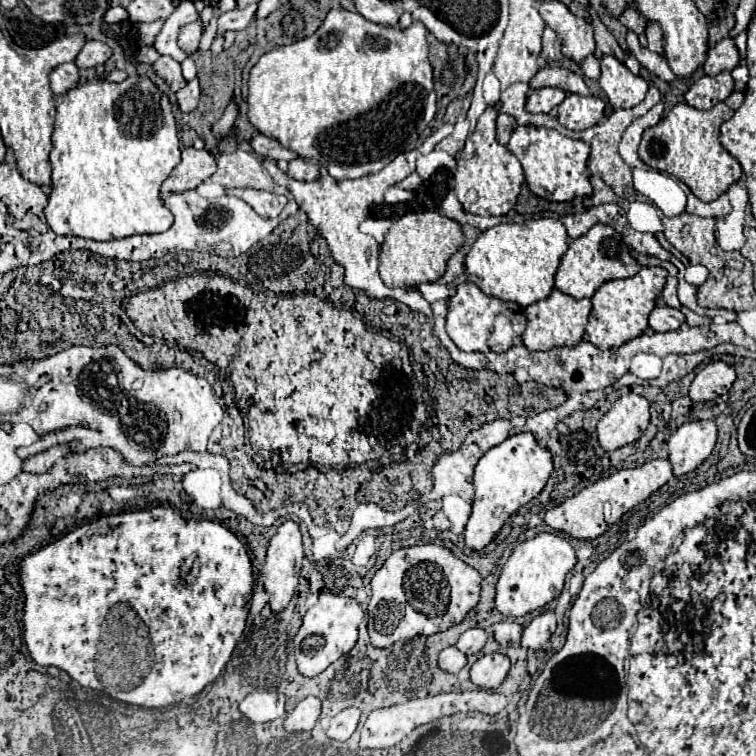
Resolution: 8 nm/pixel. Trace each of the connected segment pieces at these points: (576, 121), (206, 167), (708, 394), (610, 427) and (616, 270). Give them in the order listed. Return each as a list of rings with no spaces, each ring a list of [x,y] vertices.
[[[567,95],[557,107],[557,119],[571,131],[583,131],[593,127],[605,115],[605,101],[599,97]]]
[[[195,147],[183,149],[183,161],[171,171],[163,183],[163,193],[183,193],[195,189],[207,177],[217,171],[215,157],[209,151],[197,151]]]
[[[713,361],[697,373],[695,381],[691,383],[689,397],[691,401],[701,401],[701,403],[713,401],[725,395],[731,389],[733,381],[735,381],[733,367],[723,361]]]
[[[621,395],[613,407],[597,423],[599,445],[605,451],[615,451],[635,443],[649,425],[649,401],[641,395]]]
[[[593,225],[587,235],[571,241],[567,253],[561,259],[561,265],[557,269],[555,287],[575,299],[593,297],[593,293],[611,279],[627,279],[635,275],[641,269],[641,265],[631,257],[629,247],[621,239],[621,235],[609,227],[609,225]]]

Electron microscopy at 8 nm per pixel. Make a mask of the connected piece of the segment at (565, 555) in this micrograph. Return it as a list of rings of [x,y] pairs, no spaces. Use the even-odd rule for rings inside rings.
[[[539,533],[535,539],[519,543],[503,565],[501,577],[497,581],[497,611],[507,617],[523,617],[531,611],[545,607],[559,597],[565,585],[565,577],[575,567],[575,563],[575,551],[561,535]]]

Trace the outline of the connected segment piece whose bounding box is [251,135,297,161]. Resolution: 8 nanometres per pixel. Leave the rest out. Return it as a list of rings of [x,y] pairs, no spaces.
[[[253,135],[251,147],[257,155],[261,155],[265,159],[273,159],[273,161],[291,161],[297,157],[297,155],[293,155],[293,151],[285,151],[275,139],[269,139],[265,135]]]

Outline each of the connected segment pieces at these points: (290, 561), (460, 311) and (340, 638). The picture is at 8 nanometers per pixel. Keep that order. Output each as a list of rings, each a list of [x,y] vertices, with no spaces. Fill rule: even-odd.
[[[289,519],[273,535],[273,539],[269,543],[269,549],[267,549],[267,559],[265,559],[263,569],[261,569],[263,585],[265,585],[265,591],[269,593],[269,605],[271,605],[273,613],[281,613],[287,607],[287,603],[291,601],[291,597],[295,593],[295,587],[297,587],[297,581],[299,581],[301,561],[303,561],[301,531],[299,531],[299,525]]]
[[[461,283],[457,287],[457,293],[449,299],[447,333],[461,351],[503,353],[513,347],[517,337],[523,335],[527,327],[527,317],[523,317],[523,313],[525,311],[513,303],[485,295],[477,285]]]
[[[331,593],[319,595],[317,603],[309,607],[309,611],[305,613],[299,633],[293,637],[299,673],[305,677],[317,677],[331,663],[347,655],[357,643],[357,631],[359,631],[361,621],[363,621],[363,609],[359,607],[355,599],[339,597]]]

